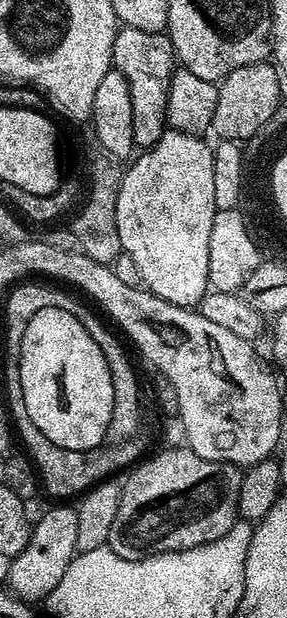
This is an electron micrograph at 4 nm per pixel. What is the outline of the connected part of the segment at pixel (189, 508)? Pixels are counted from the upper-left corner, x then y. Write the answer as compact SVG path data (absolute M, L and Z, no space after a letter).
M189 446L167 447L163 451L156 453L151 460L143 459L122 484L120 510L116 510L108 541L109 548L120 554L120 558L143 560L149 556L159 556L162 552L179 552L204 546L208 542L224 538L224 534L228 534L228 530L232 530L232 526L240 518L238 499L243 469L228 464L225 460L200 458L200 454L193 452Z

